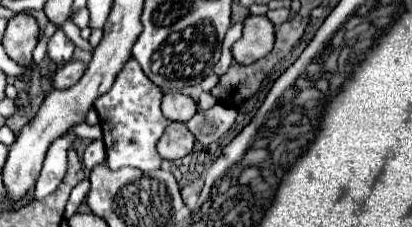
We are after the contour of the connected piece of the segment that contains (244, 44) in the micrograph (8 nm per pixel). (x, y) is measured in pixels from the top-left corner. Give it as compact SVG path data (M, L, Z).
M249 16L243 24L243 36L233 44L233 58L249 66L273 50L275 30L265 16Z

